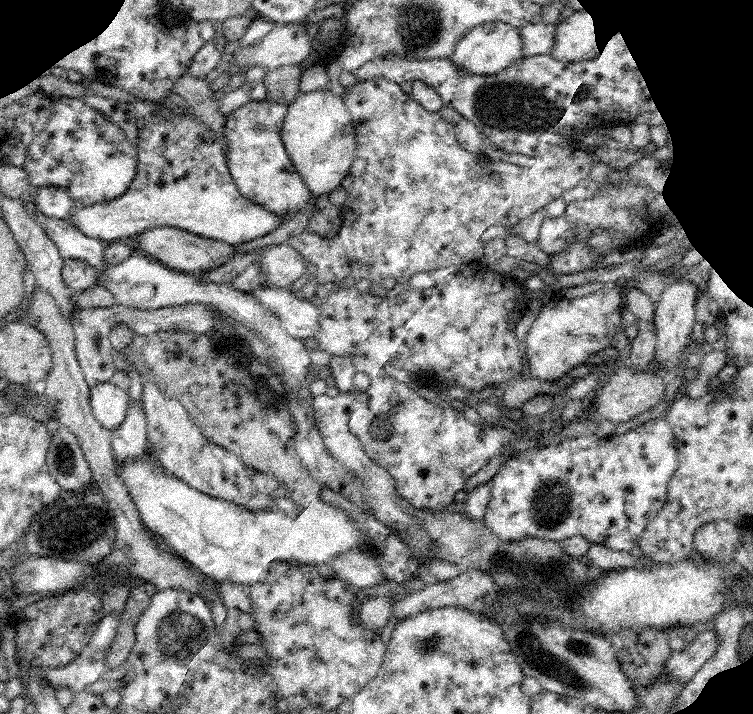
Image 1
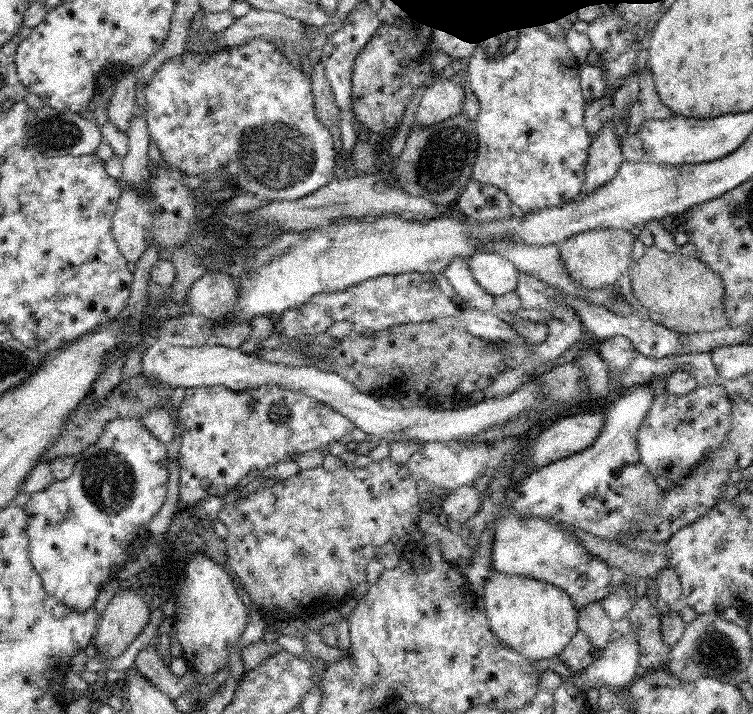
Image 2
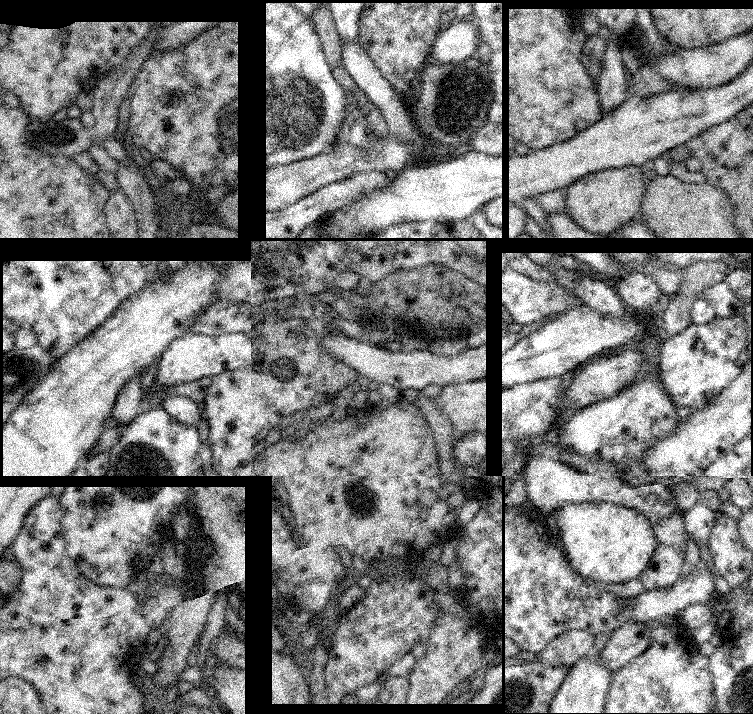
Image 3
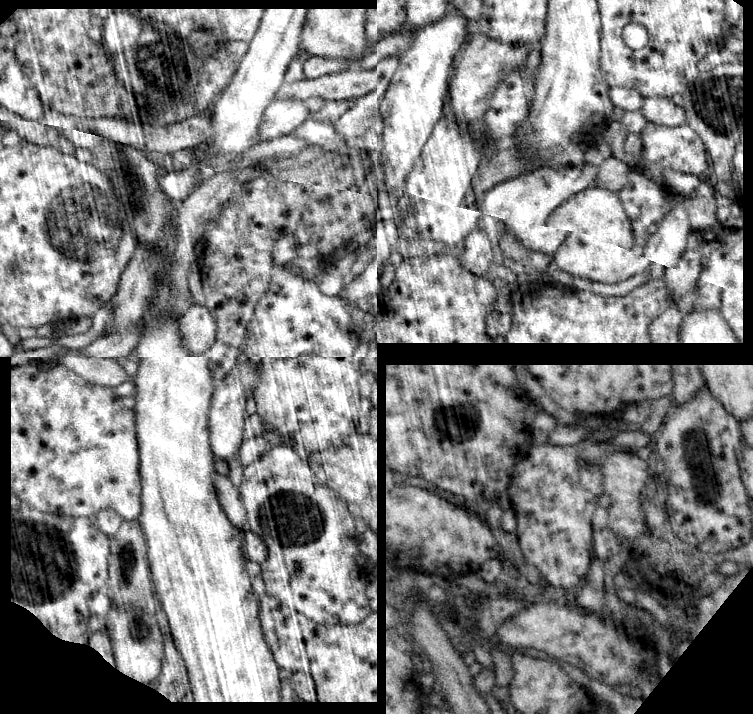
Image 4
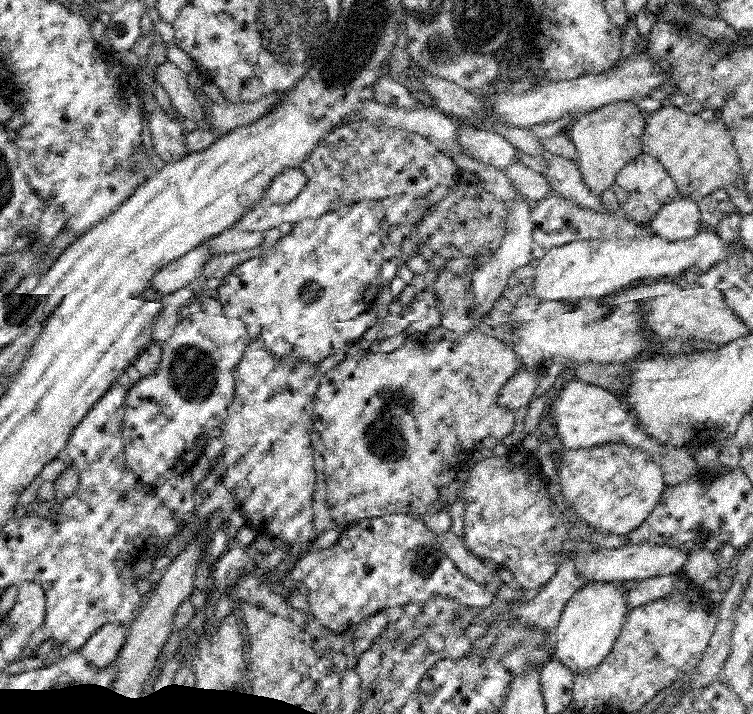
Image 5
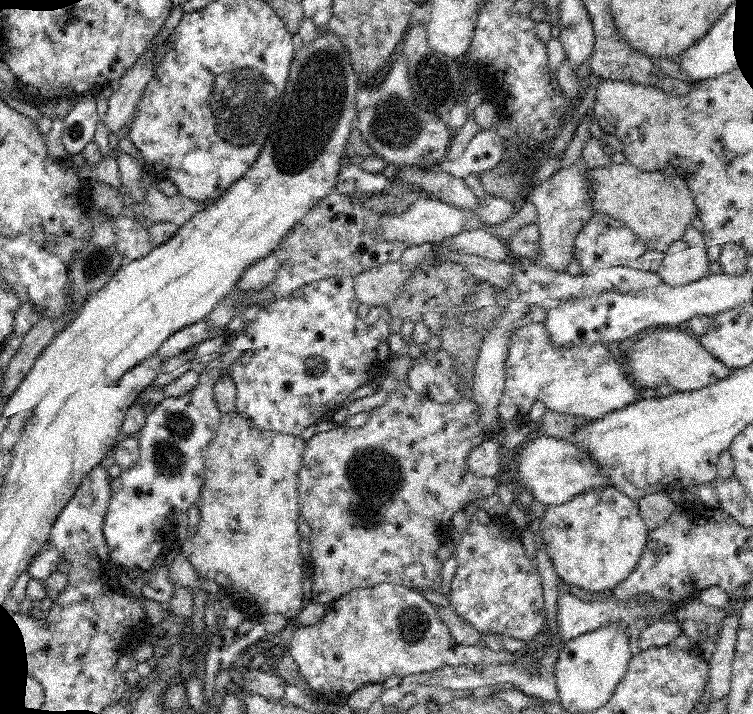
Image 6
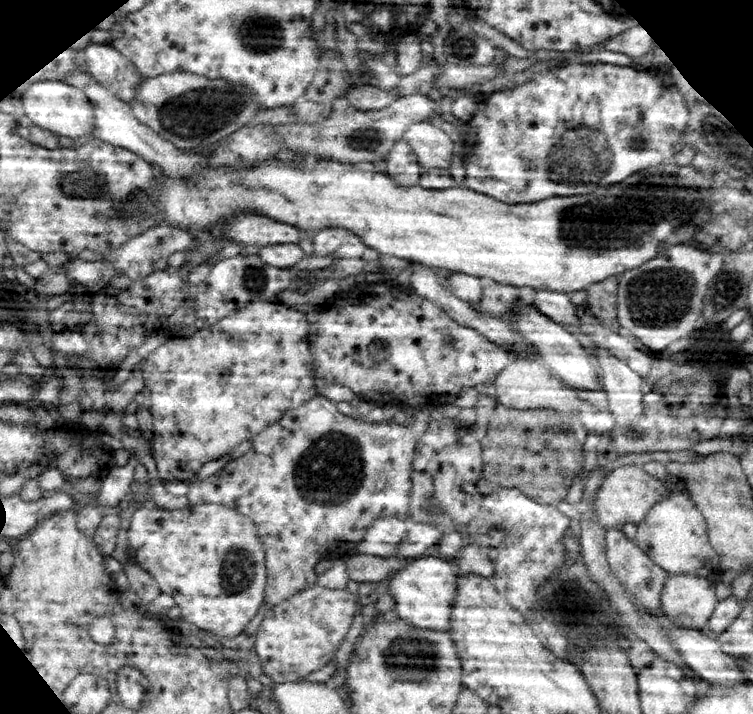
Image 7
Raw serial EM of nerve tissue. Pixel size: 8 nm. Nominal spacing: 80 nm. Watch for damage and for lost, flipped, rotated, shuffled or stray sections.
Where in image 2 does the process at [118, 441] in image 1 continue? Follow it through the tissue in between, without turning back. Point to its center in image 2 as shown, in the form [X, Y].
[458, 274]

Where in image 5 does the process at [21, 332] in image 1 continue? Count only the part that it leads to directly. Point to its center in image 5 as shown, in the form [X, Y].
[607, 139]

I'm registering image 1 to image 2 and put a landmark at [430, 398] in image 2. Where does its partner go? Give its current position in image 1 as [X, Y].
[242, 365]

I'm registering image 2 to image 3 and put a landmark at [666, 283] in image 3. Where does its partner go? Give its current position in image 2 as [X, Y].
[653, 348]

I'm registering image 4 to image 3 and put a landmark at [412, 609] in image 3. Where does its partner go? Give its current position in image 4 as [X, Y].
[557, 478]

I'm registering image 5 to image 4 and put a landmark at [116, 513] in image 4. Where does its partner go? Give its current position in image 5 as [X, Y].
[55, 227]

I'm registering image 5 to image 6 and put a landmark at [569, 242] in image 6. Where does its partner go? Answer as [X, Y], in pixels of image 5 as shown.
[606, 180]

